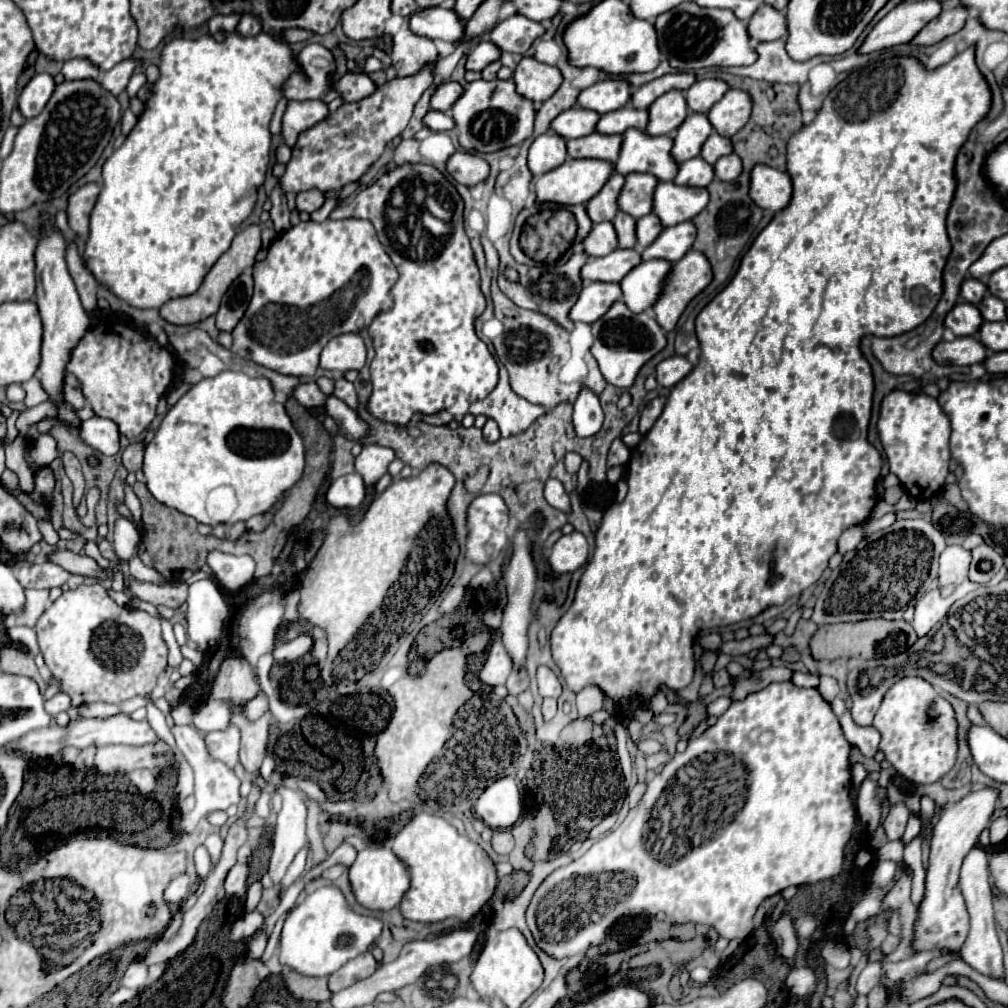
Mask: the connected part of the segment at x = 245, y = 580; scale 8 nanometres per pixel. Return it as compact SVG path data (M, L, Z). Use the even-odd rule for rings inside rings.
M210 551L206 565L214 571L220 587L226 591L240 591L254 579L254 559L250 555Z

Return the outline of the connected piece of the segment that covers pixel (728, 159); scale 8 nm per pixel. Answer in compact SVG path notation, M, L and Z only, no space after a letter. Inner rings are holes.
M736 153L726 155L726 157L720 157L716 161L716 165L714 165L714 171L716 171L716 177L720 181L734 181L734 179L738 179L738 175L742 173L740 157Z

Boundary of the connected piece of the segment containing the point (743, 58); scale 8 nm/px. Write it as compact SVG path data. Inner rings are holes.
M686 1L668 13L656 17L658 45L668 57L670 67L678 71L692 71L702 67L734 67L752 65L756 61L756 49L750 45L748 25L736 19L728 9L706 9L694 1Z

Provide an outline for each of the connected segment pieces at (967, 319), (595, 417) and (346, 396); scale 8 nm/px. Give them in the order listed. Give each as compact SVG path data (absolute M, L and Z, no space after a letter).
M958 303L946 315L946 321L944 321L944 325L948 329L952 329L958 337L960 335L976 335L980 331L982 323L984 323L984 319L982 319L978 307L972 303Z
M584 387L574 403L574 429L578 437L592 437L600 431L604 413L598 401L598 395Z
M340 377L340 379L336 379L336 381L334 381L334 395L336 395L338 399L344 399L344 403L346 403L348 407L356 409L358 401L356 401L354 385L352 385L350 381L346 381L344 377Z

